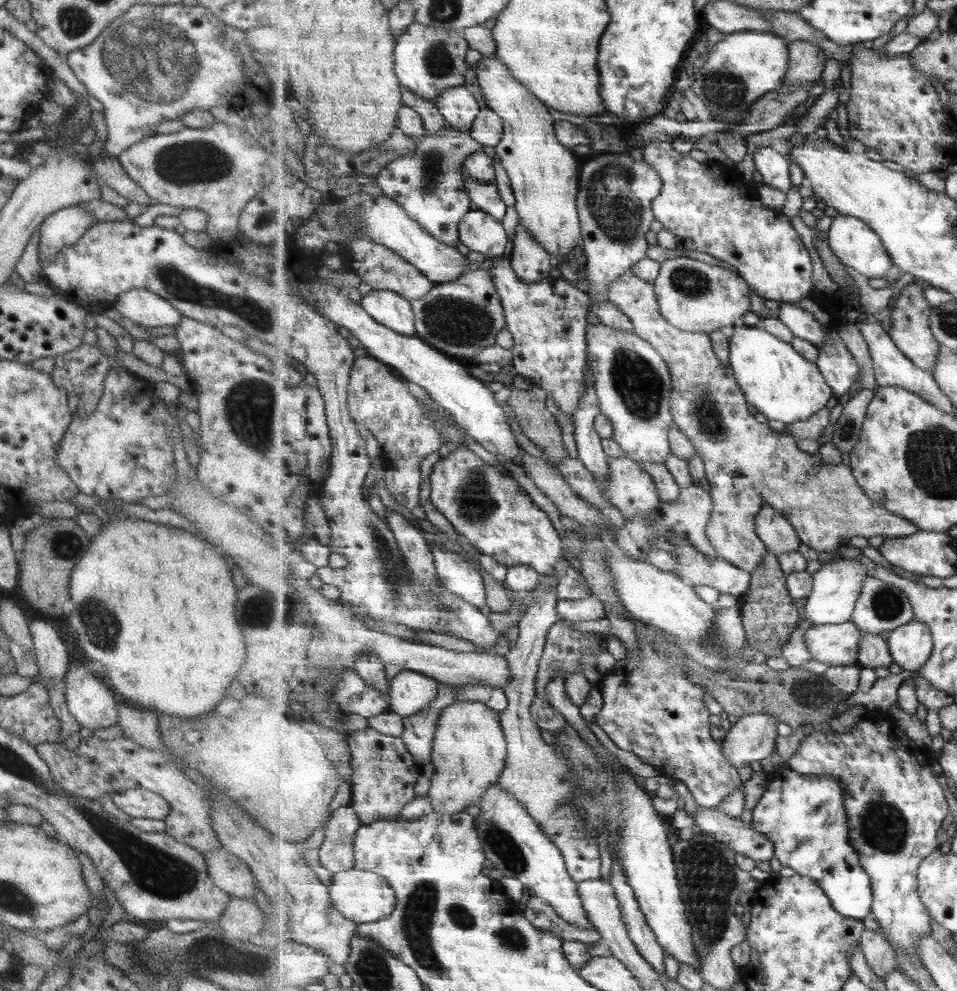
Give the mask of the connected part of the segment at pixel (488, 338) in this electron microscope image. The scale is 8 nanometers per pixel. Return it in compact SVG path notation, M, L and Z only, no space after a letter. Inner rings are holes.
M489 269L469 271L455 282L437 284L427 297L419 298L411 304L416 317L417 336L450 357L475 357L489 346L494 346L497 342L497 334L507 328L506 312L498 288L495 287L495 276L491 275Z

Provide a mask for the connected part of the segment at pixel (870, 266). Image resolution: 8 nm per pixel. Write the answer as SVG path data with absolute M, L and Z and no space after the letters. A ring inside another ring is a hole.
M838 214L833 218L831 227L826 234L832 252L838 260L871 279L885 279L889 272L897 269L882 238L863 219Z

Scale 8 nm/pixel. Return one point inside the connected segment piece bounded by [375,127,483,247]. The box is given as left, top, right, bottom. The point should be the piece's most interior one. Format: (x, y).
(429, 183)

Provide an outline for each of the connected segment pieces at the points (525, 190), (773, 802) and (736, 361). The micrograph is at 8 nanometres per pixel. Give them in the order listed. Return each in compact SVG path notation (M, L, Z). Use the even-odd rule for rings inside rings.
M498 54L482 58L476 67L476 81L489 108L504 120L504 137L495 150L509 176L520 224L530 230L553 261L571 256L573 248L583 244L578 209L581 172L577 154L558 139L547 105L515 79Z
M791 768L775 771L774 776L776 779L771 782L768 792L748 816L753 829L772 839L776 850L774 857L778 858L783 866L788 866L803 876L811 877L818 886L821 886L835 910L847 918L867 918L872 914L874 887L872 878L862 865L858 850L850 839L850 819L847 818L843 786L835 778L807 776Z
M758 324L740 325L730 331L730 365L747 401L767 420L787 425L808 420L826 408L834 390L817 363L799 354L791 343L777 338Z

